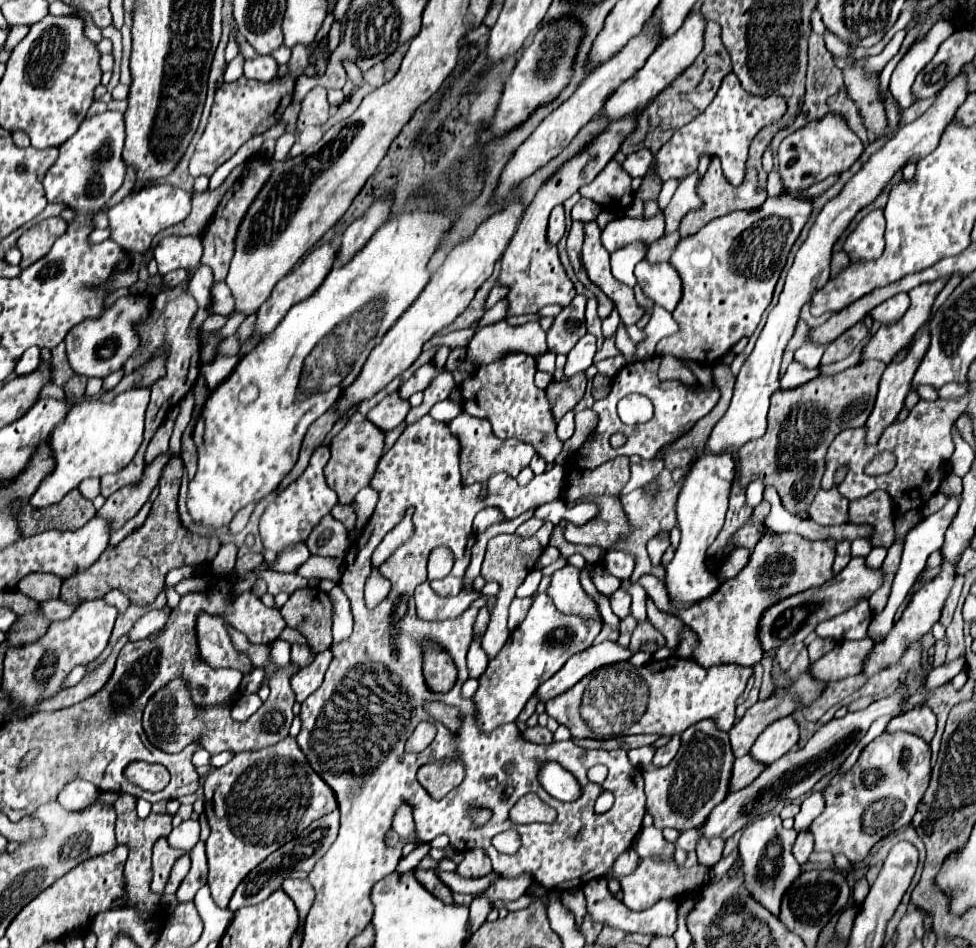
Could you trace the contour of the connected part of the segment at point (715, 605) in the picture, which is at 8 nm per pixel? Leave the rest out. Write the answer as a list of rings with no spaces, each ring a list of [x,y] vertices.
[[[776,534],[776,536],[768,536],[762,538],[760,546],[756,546],[756,550],[750,556],[748,566],[732,580],[726,580],[714,594],[712,598],[706,598],[704,602],[692,604],[690,608],[678,610],[676,606],[672,606],[672,600],[666,592],[666,586],[656,578],[656,576],[642,576],[640,578],[640,586],[646,588],[648,596],[652,598],[652,602],[658,606],[658,610],[666,612],[666,614],[674,614],[678,616],[690,630],[696,632],[698,636],[698,646],[694,650],[694,660],[700,662],[702,666],[716,666],[716,664],[740,664],[740,666],[754,666],[762,660],[762,650],[760,650],[760,642],[756,642],[756,618],[760,618],[760,614],[780,602],[782,598],[788,598],[796,592],[814,588],[814,586],[822,586],[824,582],[834,578],[832,572],[832,564],[834,564],[834,540],[806,540],[798,534]]]

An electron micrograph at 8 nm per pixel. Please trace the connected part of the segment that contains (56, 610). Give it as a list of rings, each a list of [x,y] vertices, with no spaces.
[[[50,600],[50,602],[44,602],[40,604],[40,608],[44,610],[44,616],[50,618],[52,622],[56,620],[66,620],[74,610],[76,610],[78,604],[68,604],[64,600]]]

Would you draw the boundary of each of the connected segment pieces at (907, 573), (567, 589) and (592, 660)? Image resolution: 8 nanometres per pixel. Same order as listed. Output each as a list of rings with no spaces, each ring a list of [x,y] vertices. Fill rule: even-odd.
[[[954,496],[954,498],[952,498],[952,500],[950,500],[942,510],[938,510],[936,514],[932,514],[932,516],[924,518],[920,524],[916,524],[916,526],[908,532],[906,542],[904,542],[902,562],[900,562],[900,568],[898,568],[896,578],[894,578],[892,594],[890,594],[890,598],[888,598],[886,608],[884,608],[880,614],[876,614],[876,616],[874,616],[872,624],[870,624],[870,636],[876,636],[876,634],[888,634],[888,632],[890,632],[890,628],[892,628],[892,624],[894,624],[894,614],[896,614],[898,606],[904,602],[904,598],[906,598],[908,590],[912,588],[912,584],[916,582],[916,576],[924,570],[928,556],[930,556],[932,552],[936,552],[936,550],[940,550],[940,548],[942,548],[942,544],[944,544],[944,532],[948,530],[950,522],[954,520],[954,516],[956,516],[956,512],[958,512],[958,506],[960,506],[960,498],[956,498],[956,496]]]
[[[570,564],[554,572],[552,584],[548,588],[548,596],[554,600],[556,608],[562,614],[576,614],[576,616],[600,620],[598,606],[590,600],[590,596],[586,596],[586,592],[580,586],[578,568]]]
[[[604,640],[600,644],[592,644],[590,648],[586,648],[584,652],[572,656],[562,670],[558,670],[556,676],[548,678],[540,690],[536,692],[540,696],[542,702],[570,690],[578,680],[582,680],[584,676],[592,674],[592,670],[598,670],[602,666],[610,666],[616,662],[626,662],[632,658],[632,650],[628,646],[620,646],[618,642],[612,640]]]

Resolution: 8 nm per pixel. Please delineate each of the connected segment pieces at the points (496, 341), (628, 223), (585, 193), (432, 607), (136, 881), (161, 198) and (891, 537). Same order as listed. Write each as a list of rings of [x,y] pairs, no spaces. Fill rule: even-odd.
[[[502,320],[476,332],[468,346],[466,360],[474,366],[482,366],[502,358],[508,352],[526,352],[530,356],[538,356],[546,350],[546,332],[540,328],[538,320],[524,326],[510,326],[506,320]]]
[[[656,214],[654,218],[648,220],[636,220],[628,216],[614,218],[612,222],[606,224],[602,230],[602,246],[608,252],[616,252],[618,248],[636,242],[636,240],[646,240],[654,242],[664,234],[664,216]]]
[[[610,160],[590,184],[580,188],[580,194],[582,198],[594,200],[604,210],[620,212],[632,202],[630,182],[632,178],[628,176],[628,172],[624,172],[624,168],[616,160]]]
[[[428,582],[420,584],[414,592],[416,598],[416,610],[422,620],[448,620],[460,616],[476,598],[480,598],[478,592],[466,592],[462,590],[458,596],[438,596]]]
[[[120,794],[118,800],[114,802],[114,810],[118,814],[118,818],[116,818],[116,842],[126,844],[130,850],[126,866],[124,866],[126,894],[128,894],[126,906],[134,906],[138,910],[152,910],[154,906],[160,904],[160,896],[152,894],[152,890],[150,890],[150,880],[152,880],[150,854],[152,854],[154,842],[160,836],[168,836],[172,832],[172,816],[170,814],[150,814],[146,820],[138,818],[136,804],[134,804],[134,798],[130,794]]]
[[[168,182],[146,184],[144,188],[128,194],[120,204],[116,204],[108,210],[110,230],[112,230],[110,238],[116,244],[120,244],[124,250],[140,254],[150,246],[152,238],[160,230],[186,220],[188,214],[190,214],[190,194],[188,192],[184,192],[182,188],[172,186]]]
[[[876,490],[862,500],[852,500],[848,512],[848,523],[868,524],[874,528],[868,536],[872,548],[890,548],[894,544],[896,532],[892,522],[892,500],[888,498],[888,494],[884,494],[884,490]]]

